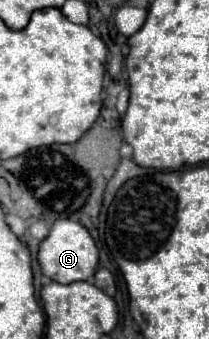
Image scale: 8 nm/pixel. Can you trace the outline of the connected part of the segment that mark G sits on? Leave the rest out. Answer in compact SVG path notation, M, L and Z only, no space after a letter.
M60 219L60 223L52 225L50 235L40 243L38 263L42 273L56 283L68 285L74 281L88 281L98 269L98 247L84 225L72 223L70 219Z

